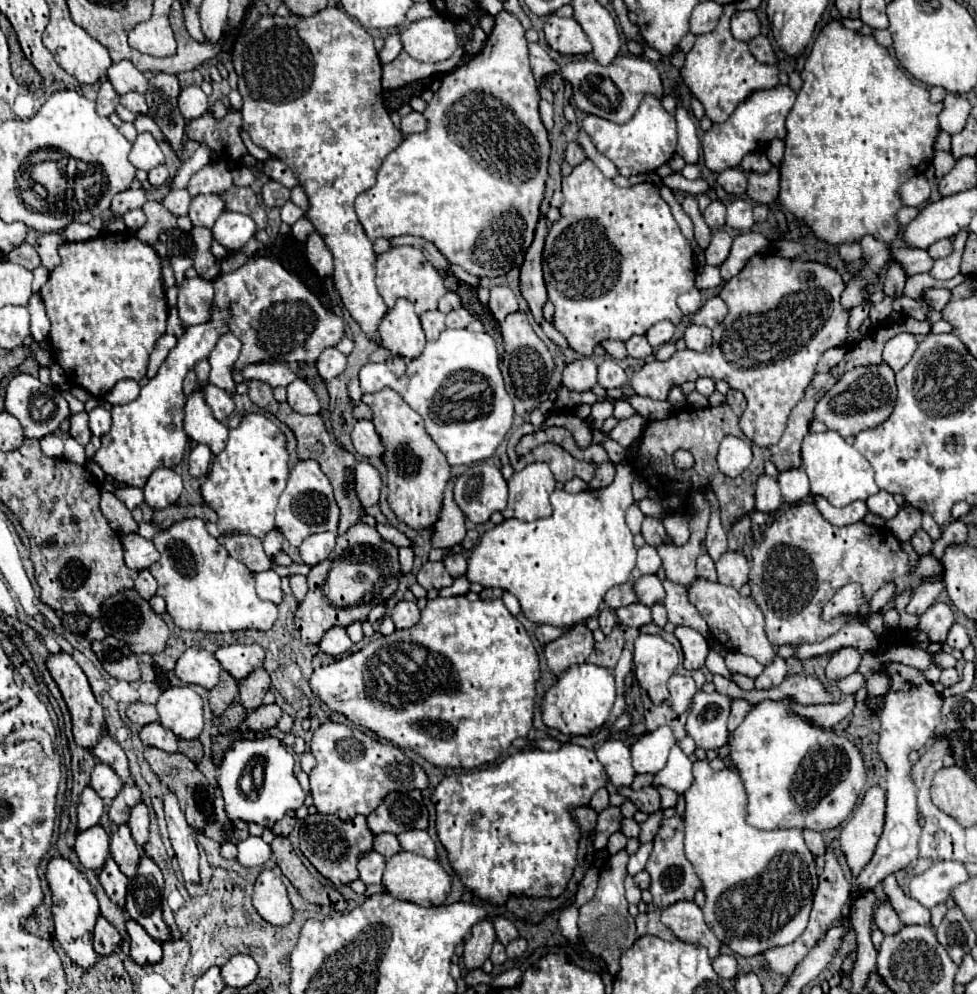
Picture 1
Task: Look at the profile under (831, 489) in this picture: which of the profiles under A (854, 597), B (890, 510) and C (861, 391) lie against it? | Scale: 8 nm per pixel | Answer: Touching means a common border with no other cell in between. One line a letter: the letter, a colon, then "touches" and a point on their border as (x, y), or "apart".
A: apart
B: touches (871, 495)
C: touches (836, 432)

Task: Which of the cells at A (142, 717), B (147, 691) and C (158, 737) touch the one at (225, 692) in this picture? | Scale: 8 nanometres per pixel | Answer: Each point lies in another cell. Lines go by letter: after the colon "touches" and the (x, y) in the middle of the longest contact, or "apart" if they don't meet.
A: apart
B: apart
C: apart

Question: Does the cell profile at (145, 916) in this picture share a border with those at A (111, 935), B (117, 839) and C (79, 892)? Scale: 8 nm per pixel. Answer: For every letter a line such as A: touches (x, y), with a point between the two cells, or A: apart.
A: apart
B: touches (136, 867)
C: apart

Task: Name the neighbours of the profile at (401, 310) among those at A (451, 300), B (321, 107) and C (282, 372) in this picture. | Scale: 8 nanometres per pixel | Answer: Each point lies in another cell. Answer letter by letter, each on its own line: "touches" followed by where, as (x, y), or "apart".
A: apart
B: touches (378, 324)
C: apart

